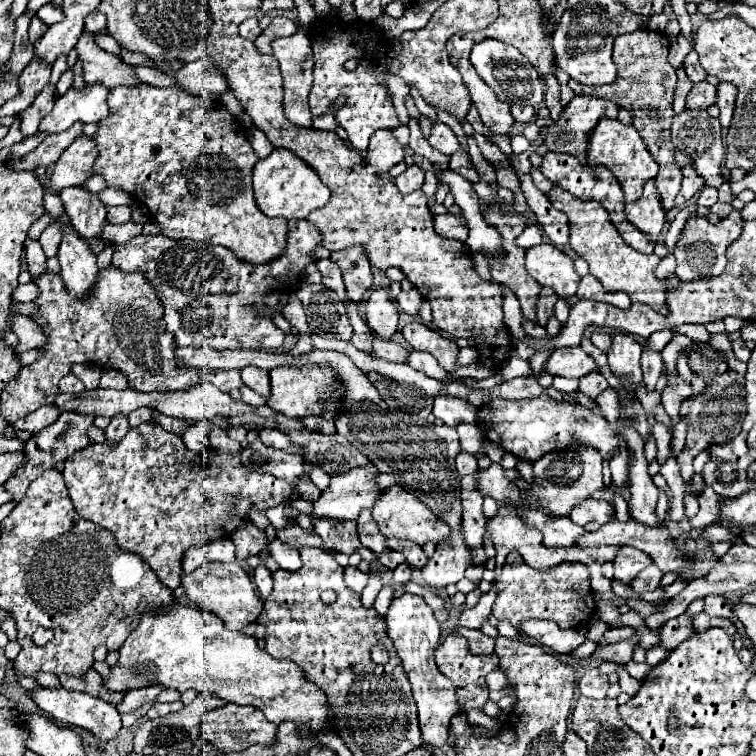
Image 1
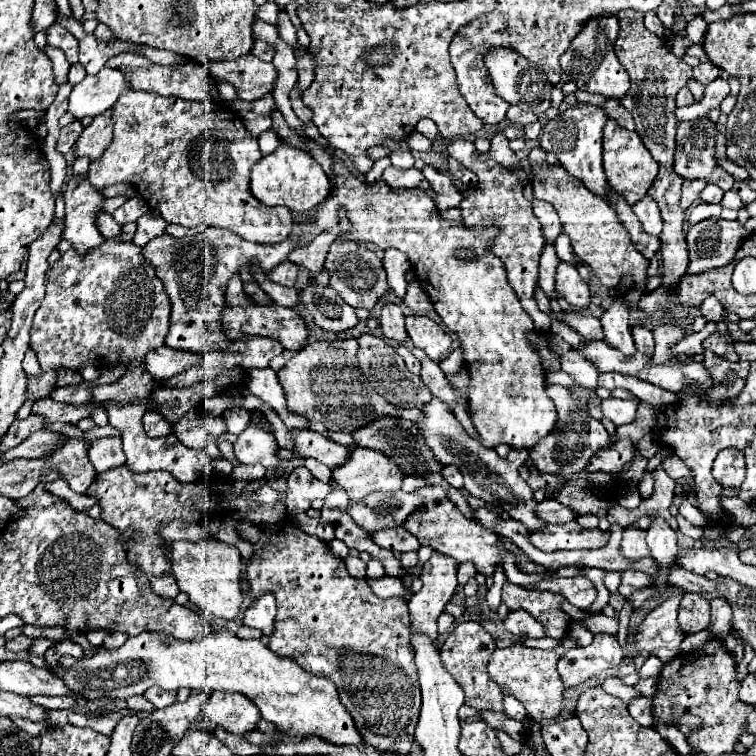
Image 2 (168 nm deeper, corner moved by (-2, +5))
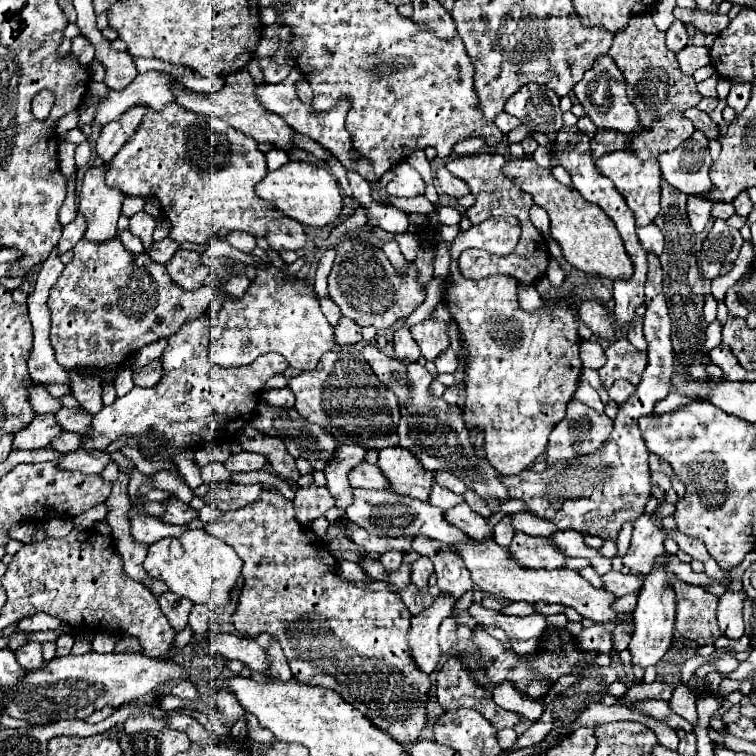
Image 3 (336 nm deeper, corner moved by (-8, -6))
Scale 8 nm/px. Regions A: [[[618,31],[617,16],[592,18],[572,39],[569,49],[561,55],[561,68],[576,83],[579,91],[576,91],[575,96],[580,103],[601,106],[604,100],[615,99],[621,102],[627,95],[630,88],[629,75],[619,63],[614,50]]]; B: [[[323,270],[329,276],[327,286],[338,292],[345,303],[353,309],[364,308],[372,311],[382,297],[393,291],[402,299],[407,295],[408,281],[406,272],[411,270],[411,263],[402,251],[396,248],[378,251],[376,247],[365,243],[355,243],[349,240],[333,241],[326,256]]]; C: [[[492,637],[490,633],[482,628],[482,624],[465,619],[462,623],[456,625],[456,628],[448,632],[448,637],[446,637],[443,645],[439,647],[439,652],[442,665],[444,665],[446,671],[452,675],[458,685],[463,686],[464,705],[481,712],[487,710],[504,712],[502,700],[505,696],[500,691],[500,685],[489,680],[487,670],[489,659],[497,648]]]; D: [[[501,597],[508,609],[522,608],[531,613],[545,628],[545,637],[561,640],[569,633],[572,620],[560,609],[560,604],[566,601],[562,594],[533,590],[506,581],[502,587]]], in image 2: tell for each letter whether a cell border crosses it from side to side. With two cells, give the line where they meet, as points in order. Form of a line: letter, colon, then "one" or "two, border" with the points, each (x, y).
A: two, border (579, 90), (583, 89), (590, 93), (597, 93), (604, 99)
B: two, border (380, 253), (380, 260), (386, 274), (386, 282), (391, 289)
C: one
D: one

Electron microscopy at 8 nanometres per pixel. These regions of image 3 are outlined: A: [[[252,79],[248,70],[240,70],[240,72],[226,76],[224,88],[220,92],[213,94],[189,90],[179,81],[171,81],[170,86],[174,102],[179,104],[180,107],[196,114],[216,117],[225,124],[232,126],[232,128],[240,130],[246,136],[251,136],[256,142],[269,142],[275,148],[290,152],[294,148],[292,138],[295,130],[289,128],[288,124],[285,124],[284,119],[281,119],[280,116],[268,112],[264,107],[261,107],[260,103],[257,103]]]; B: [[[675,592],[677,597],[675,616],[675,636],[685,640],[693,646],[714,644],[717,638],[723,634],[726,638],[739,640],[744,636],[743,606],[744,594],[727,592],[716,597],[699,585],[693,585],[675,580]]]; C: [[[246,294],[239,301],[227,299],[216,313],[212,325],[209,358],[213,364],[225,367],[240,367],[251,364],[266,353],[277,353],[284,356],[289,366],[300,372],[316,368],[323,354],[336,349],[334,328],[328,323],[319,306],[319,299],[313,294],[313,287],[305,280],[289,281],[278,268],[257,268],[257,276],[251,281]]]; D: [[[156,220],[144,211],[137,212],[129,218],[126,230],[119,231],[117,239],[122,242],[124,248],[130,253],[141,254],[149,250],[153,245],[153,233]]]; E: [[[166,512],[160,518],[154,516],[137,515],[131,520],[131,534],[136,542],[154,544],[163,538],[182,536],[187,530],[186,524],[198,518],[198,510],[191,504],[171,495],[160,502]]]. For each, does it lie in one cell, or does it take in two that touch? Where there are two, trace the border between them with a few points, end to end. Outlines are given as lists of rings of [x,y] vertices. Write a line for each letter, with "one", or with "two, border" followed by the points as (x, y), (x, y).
A: one
B: two, border (719, 597), (716, 607), (716, 622), (722, 633)
C: one
D: two, border (127, 228), (142, 242), (145, 251)
E: two, border (157, 519), (166, 523), (185, 525)

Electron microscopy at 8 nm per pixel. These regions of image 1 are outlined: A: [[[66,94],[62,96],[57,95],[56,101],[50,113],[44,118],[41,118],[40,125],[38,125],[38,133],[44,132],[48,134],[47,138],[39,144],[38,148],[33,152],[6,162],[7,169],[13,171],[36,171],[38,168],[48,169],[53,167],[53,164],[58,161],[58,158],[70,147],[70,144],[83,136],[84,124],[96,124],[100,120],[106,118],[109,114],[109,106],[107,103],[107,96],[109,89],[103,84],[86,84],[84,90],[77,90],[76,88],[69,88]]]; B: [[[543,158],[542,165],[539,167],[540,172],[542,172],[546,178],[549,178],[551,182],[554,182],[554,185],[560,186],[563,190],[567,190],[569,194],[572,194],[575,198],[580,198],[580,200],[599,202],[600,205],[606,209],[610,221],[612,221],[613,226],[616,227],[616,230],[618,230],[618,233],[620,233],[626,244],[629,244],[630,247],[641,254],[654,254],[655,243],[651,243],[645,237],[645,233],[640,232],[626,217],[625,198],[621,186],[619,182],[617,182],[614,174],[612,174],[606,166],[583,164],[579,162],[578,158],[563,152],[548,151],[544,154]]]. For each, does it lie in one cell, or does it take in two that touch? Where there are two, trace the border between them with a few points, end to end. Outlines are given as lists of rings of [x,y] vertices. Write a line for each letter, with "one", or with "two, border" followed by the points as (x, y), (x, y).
A: two, border (84, 123), (75, 121), (65, 130), (47, 136)
B: one

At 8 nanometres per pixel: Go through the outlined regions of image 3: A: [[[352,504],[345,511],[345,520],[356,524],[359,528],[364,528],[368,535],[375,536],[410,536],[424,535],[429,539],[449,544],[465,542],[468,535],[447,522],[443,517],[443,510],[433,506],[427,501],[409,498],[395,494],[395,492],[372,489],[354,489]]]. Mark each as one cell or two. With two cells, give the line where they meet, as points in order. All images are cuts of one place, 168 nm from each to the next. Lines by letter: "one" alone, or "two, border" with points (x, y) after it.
A: one

